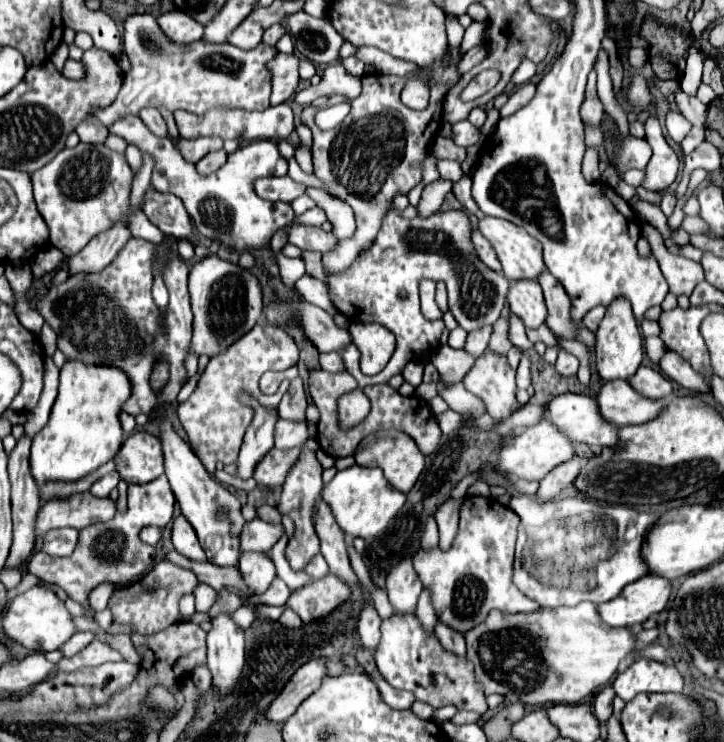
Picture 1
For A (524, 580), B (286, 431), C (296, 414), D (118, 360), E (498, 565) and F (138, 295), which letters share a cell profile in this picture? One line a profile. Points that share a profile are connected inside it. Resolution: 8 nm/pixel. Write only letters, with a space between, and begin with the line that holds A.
A
B
C
D F
E

